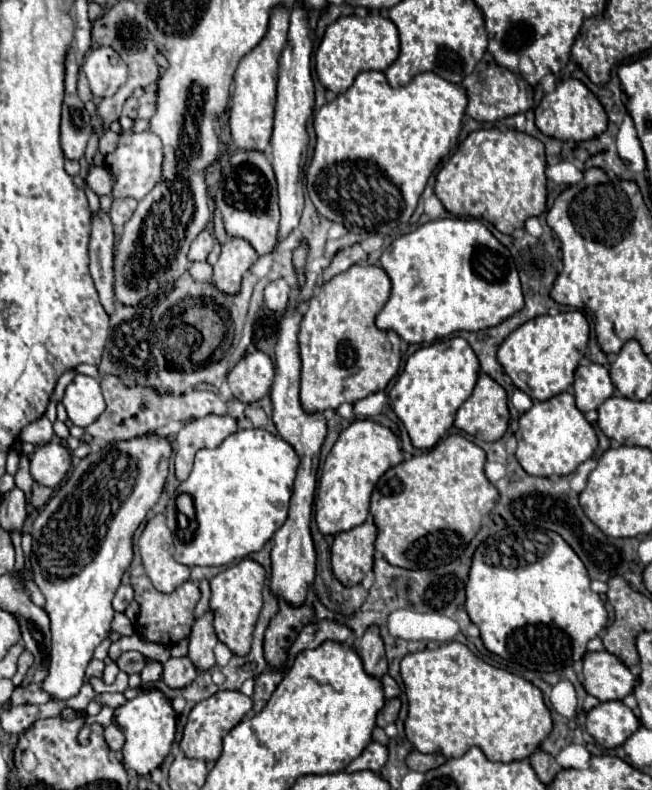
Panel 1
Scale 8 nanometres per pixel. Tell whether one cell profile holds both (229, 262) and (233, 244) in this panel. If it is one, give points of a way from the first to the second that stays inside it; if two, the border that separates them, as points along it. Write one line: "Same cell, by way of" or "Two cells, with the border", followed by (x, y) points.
Same cell, by way of (234, 254)

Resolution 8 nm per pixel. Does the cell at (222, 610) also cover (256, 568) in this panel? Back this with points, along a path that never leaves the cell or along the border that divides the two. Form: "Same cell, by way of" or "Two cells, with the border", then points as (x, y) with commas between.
Same cell, by way of (230, 597), (245, 570)

